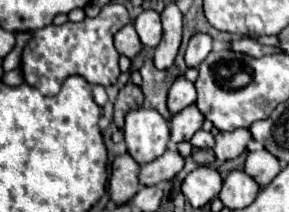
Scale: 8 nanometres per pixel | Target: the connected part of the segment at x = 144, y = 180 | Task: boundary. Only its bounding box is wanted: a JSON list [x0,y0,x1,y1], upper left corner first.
[138,149,184,185]

